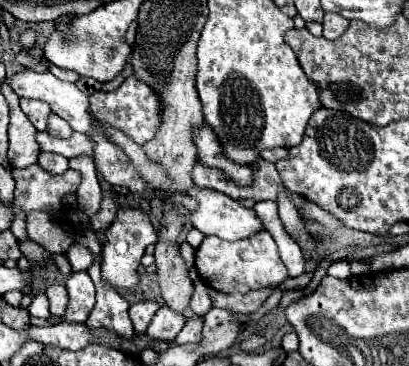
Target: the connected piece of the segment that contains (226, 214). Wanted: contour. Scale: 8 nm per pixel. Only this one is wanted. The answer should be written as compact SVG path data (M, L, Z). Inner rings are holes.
M191 186L187 194L199 202L199 210L191 214L191 222L193 228L205 236L213 234L223 240L241 240L265 230L253 208L241 206L223 192L211 188L199 190L197 186Z

